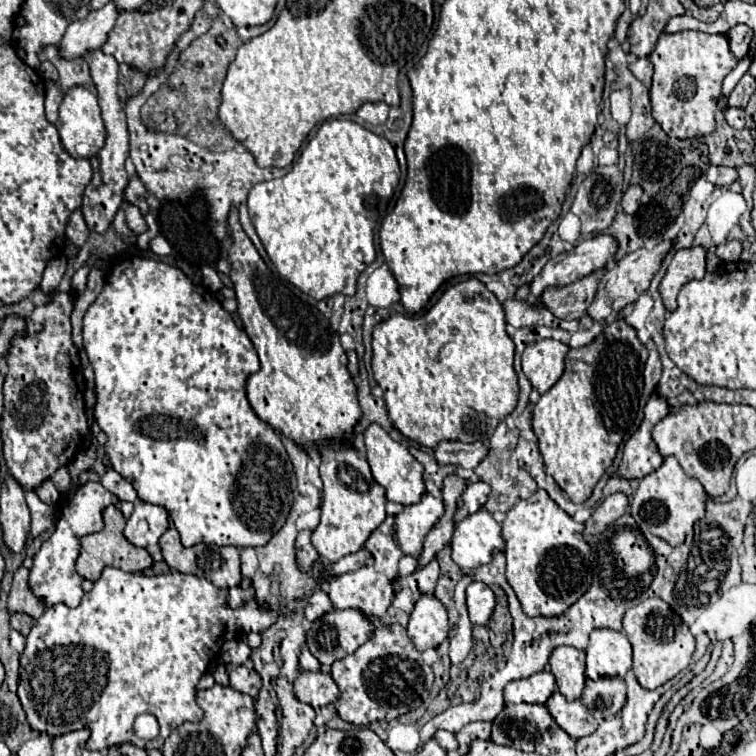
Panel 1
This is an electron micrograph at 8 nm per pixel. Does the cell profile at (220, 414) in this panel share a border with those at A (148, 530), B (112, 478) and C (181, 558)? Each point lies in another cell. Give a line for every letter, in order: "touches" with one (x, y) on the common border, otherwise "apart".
A: touches (159, 505)
B: touches (126, 480)
C: touches (199, 542)

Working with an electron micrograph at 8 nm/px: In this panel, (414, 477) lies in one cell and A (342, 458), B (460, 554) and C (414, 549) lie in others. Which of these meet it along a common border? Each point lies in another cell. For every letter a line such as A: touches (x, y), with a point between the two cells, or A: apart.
A: touches (374, 478)
B: apart
C: touches (416, 502)

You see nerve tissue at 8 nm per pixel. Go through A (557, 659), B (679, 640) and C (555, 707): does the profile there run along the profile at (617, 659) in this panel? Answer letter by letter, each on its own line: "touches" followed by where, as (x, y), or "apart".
A: touches (585, 664)
B: touches (631, 647)
C: apart

